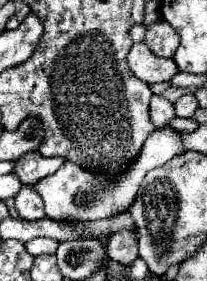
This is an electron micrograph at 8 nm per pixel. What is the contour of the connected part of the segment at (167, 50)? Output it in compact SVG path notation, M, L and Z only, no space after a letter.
M157 20L147 28L143 42L147 42L147 48L153 54L157 54L161 58L171 58L179 46L179 36L169 22Z

